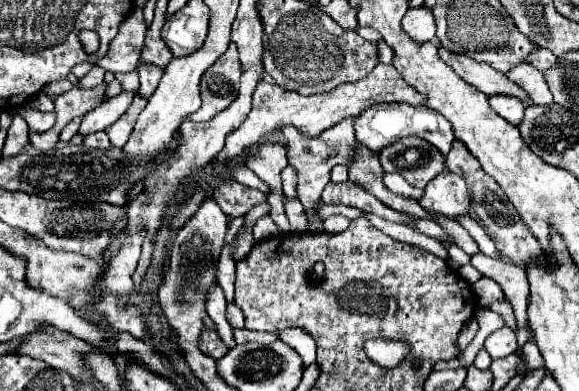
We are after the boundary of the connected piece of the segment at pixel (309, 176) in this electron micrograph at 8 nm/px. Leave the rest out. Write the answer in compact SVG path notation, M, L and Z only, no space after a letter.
M345 119L333 127L329 127L327 131L323 131L319 137L305 137L301 135L295 127L285 127L283 135L289 141L289 151L287 151L287 159L289 165L293 165L297 169L299 175L299 183L297 183L297 193L299 193L299 201L303 203L305 215L309 219L307 231L309 233L323 233L323 221L319 217L319 197L323 187L329 183L329 171L335 165L351 165L355 161L355 149L357 149L357 141L355 141L355 133L353 133L353 121L355 119Z

